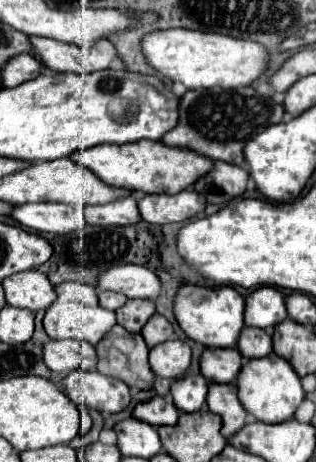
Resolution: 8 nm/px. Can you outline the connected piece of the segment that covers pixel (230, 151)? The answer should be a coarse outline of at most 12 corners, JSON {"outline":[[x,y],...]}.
{"outline":[[253,88],[189,90],[161,142],[241,162],[241,142],[283,120]]}

